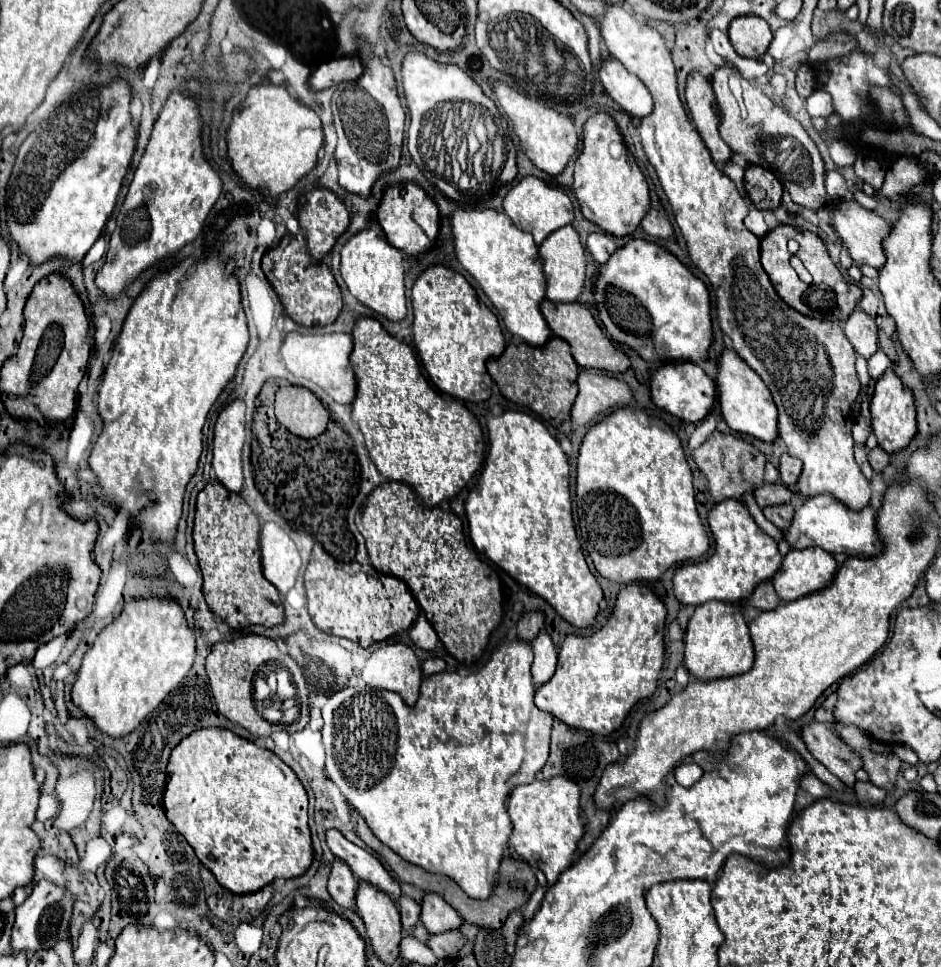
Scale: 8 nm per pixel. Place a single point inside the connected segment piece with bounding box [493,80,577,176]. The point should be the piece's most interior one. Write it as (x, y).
(548, 138)

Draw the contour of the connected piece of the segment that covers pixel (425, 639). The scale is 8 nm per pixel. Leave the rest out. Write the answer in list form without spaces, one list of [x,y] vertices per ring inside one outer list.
[[[421,612],[419,618],[413,622],[413,626],[409,628],[409,638],[413,640],[415,646],[423,648],[423,650],[433,650],[437,644],[437,634],[433,630],[433,626],[429,624],[429,620],[425,618],[425,614]]]

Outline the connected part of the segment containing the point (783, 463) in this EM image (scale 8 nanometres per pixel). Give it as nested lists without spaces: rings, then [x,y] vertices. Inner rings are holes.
[[[787,452],[779,458],[779,476],[781,476],[781,484],[785,484],[787,488],[795,486],[799,480],[799,474],[803,470],[803,462],[799,458],[789,456]]]

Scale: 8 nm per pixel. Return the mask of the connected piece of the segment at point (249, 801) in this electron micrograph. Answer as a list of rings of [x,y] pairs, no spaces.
[[[201,728],[201,730],[195,730],[193,734],[189,734],[189,738],[183,738],[173,748],[171,758],[169,758],[169,764],[167,764],[167,784],[165,784],[163,806],[165,806],[167,820],[185,836],[185,840],[191,844],[191,848],[195,850],[197,858],[201,860],[201,864],[205,868],[209,868],[213,872],[213,876],[217,878],[217,882],[223,888],[231,890],[233,894],[257,892],[265,884],[271,884],[273,878],[295,878],[295,876],[303,874],[309,868],[311,860],[313,860],[311,834],[309,834],[309,826],[307,826],[307,794],[305,794],[305,788],[299,782],[297,774],[285,762],[281,762],[271,750],[259,748],[253,742],[249,742],[249,740],[233,734],[231,730],[225,730],[225,728]]]

